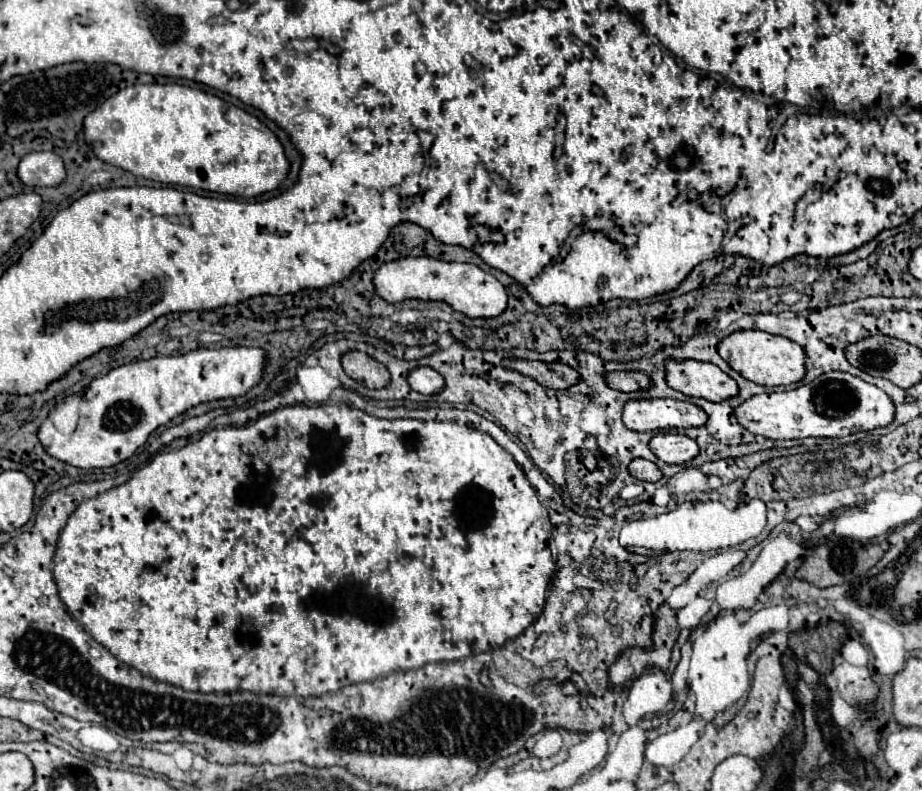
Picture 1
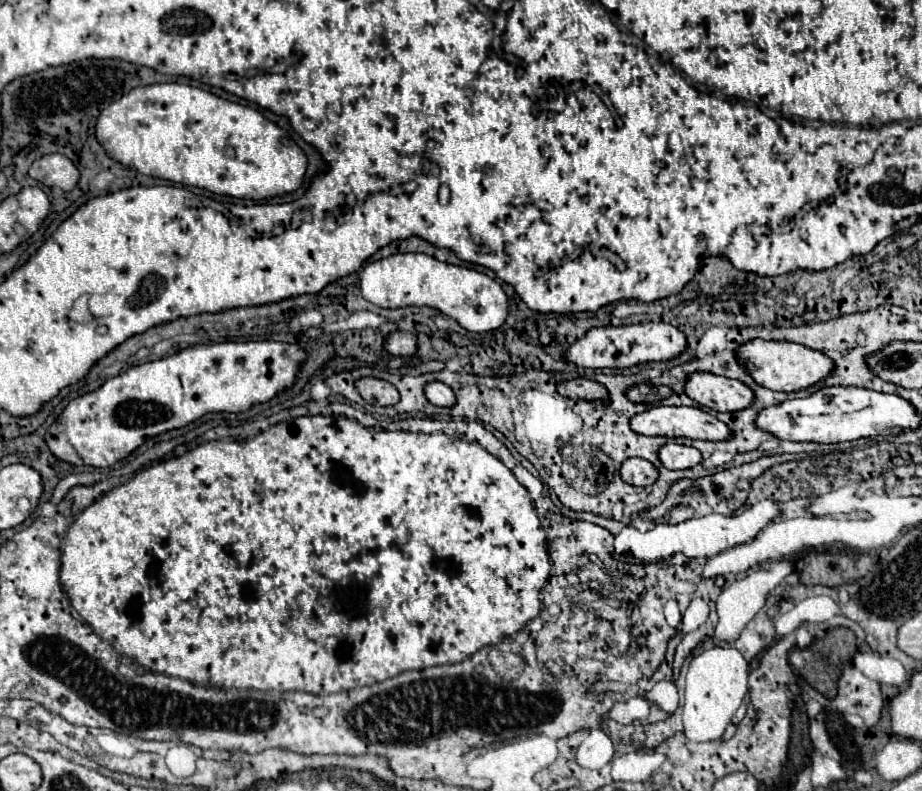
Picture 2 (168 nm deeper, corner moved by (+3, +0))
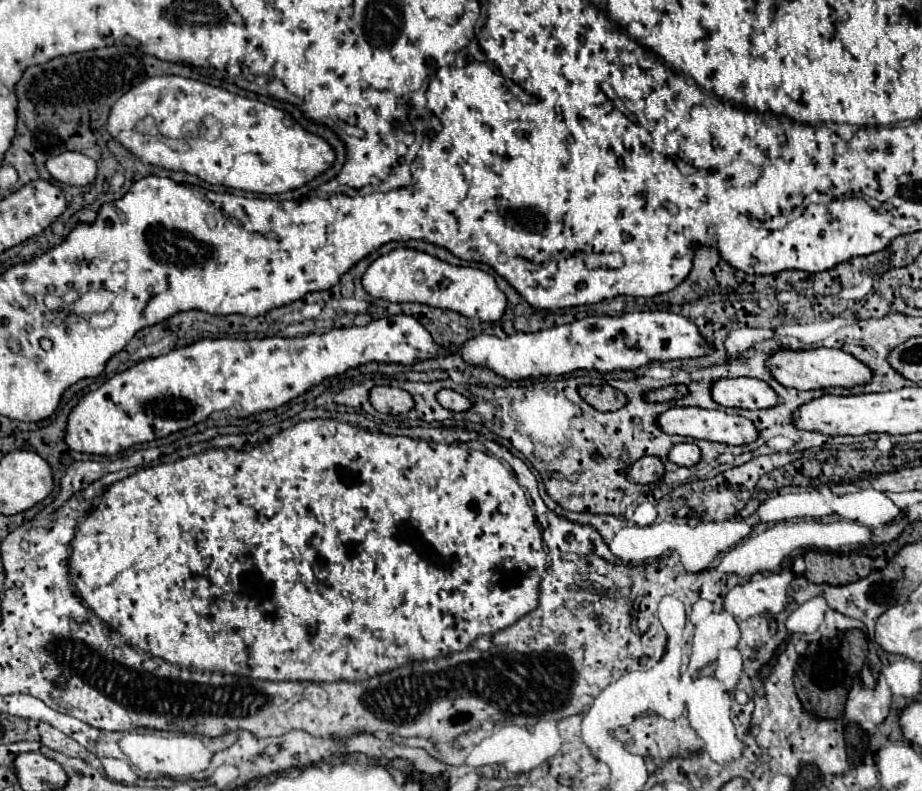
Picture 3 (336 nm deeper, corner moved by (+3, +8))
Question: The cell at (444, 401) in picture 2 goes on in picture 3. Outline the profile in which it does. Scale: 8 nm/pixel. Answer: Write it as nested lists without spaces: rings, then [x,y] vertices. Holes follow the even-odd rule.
[[[442,388],[442,390],[436,394],[436,400],[438,400],[444,408],[448,408],[448,410],[452,410],[452,412],[462,412],[462,410],[468,410],[468,408],[470,408],[470,400],[468,400],[466,396],[462,396],[462,394],[456,392],[456,390],[448,390],[448,388]]]

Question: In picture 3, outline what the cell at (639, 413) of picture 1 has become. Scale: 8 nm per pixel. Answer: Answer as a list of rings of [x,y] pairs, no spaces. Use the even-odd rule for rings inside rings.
[[[676,406],[668,408],[656,418],[656,424],[666,432],[666,434],[680,434],[696,440],[710,440],[710,442],[724,442],[724,444],[734,444],[742,446],[758,438],[758,432],[754,424],[742,416],[732,416],[720,410],[706,410],[706,408],[694,408],[694,406]]]

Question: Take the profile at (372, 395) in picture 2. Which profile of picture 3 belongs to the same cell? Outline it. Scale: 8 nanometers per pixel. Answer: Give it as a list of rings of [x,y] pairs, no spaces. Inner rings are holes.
[[[374,386],[370,390],[370,404],[378,412],[390,412],[390,414],[402,414],[408,412],[414,406],[414,400],[410,394],[402,388],[392,386]]]

